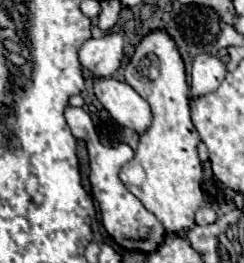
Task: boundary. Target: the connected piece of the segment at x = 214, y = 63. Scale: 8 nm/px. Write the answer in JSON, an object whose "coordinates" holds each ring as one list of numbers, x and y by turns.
{"coordinates":[[208,53,198,55,192,63,192,83,190,83,190,103,200,95,208,95,216,91,216,87,224,81,226,67,218,57]]}

